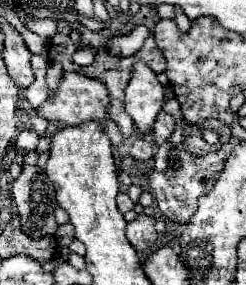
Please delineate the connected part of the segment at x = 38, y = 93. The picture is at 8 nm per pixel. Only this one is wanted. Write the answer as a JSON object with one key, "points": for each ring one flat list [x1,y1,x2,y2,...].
{"points":[[31,57,32,70,34,70,34,82,26,90,28,102,38,108,48,98,48,86,46,86,46,70,48,64,44,64,41,57]]}

